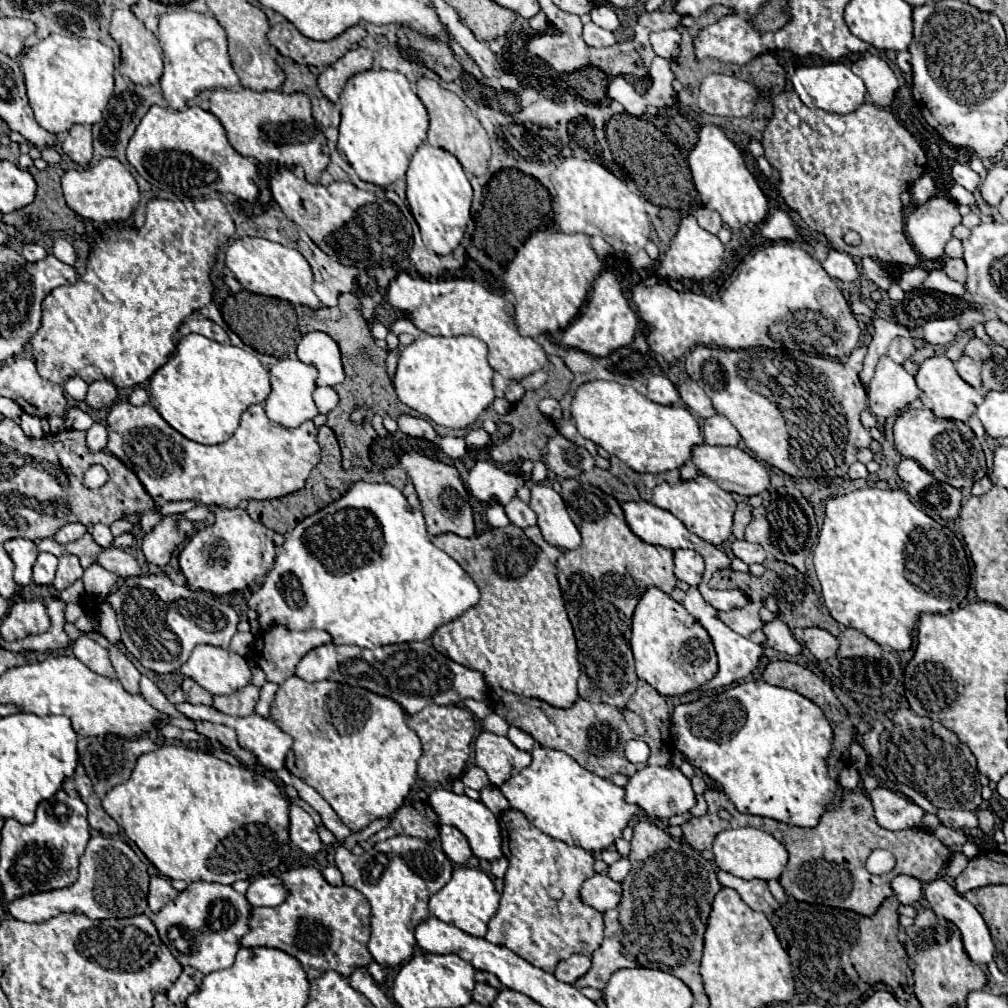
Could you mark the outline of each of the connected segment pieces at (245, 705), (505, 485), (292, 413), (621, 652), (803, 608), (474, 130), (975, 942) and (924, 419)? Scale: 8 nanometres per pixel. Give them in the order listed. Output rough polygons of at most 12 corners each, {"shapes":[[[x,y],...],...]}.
{"shapes":[[[253,684],[229,696],[213,696],[213,706],[231,716],[253,714],[259,688]],[[477,462],[467,486],[477,500],[503,506],[525,484],[493,462]],[[281,358],[271,366],[267,416],[297,428],[319,414],[315,366]],[[575,478],[581,546],[557,562],[579,696],[619,710],[637,688],[631,616],[671,594],[673,552],[639,540],[615,498]],[[775,558],[765,574],[723,568],[711,588],[739,588],[745,596],[773,596],[779,618],[791,628],[839,626],[805,576]],[[421,78],[417,96],[439,148],[487,172],[489,138],[457,94]],[[947,880],[925,886],[937,916],[953,922],[975,964],[993,960],[985,920]],[[909,408],[895,448],[939,482],[971,488],[987,474],[965,422]]]}

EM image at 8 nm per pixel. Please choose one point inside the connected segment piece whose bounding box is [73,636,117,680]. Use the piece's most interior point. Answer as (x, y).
(86, 649)

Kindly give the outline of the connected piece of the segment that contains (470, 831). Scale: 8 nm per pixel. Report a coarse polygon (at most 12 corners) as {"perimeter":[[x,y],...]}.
{"perimeter":[[433,790],[441,824],[465,834],[479,860],[503,858],[493,812],[465,794]]}

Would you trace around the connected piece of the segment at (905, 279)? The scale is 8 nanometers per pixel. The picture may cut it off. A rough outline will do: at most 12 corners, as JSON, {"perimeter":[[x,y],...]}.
{"perimeter":[[915,266],[899,278],[899,286],[909,292],[919,288],[927,270]]}

